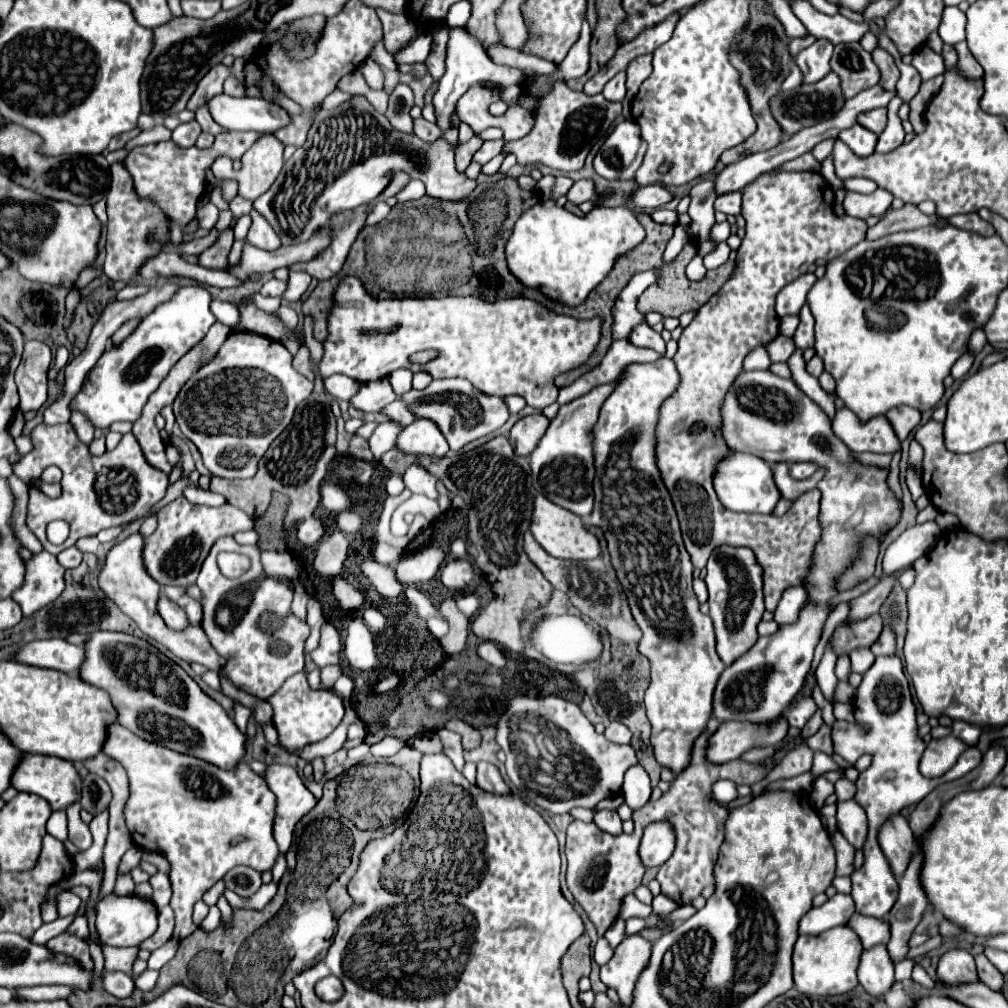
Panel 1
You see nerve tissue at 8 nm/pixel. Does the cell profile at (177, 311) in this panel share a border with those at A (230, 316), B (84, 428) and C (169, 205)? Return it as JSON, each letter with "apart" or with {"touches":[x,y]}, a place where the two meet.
{"A":{"touches":[212,311]},"B":{"touches":[85,415]},"C":"apart"}

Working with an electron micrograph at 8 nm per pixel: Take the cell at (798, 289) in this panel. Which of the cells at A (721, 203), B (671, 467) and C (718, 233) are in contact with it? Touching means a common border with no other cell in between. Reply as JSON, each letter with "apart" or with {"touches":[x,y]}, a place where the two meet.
{"A":"apart","B":{"touches":[781,289]},"C":"apart"}

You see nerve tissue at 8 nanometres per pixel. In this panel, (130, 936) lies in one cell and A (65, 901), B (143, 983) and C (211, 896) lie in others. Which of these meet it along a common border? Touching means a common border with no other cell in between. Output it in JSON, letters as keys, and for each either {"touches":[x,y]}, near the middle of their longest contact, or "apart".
{"A":"apart","B":"apart","C":"apart"}

